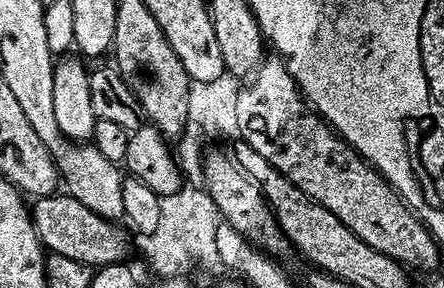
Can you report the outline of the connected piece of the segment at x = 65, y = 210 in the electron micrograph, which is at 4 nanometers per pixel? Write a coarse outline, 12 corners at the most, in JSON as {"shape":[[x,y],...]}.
{"shape":[[66,194],[30,209],[48,253],[88,266],[128,259],[128,229]]}

